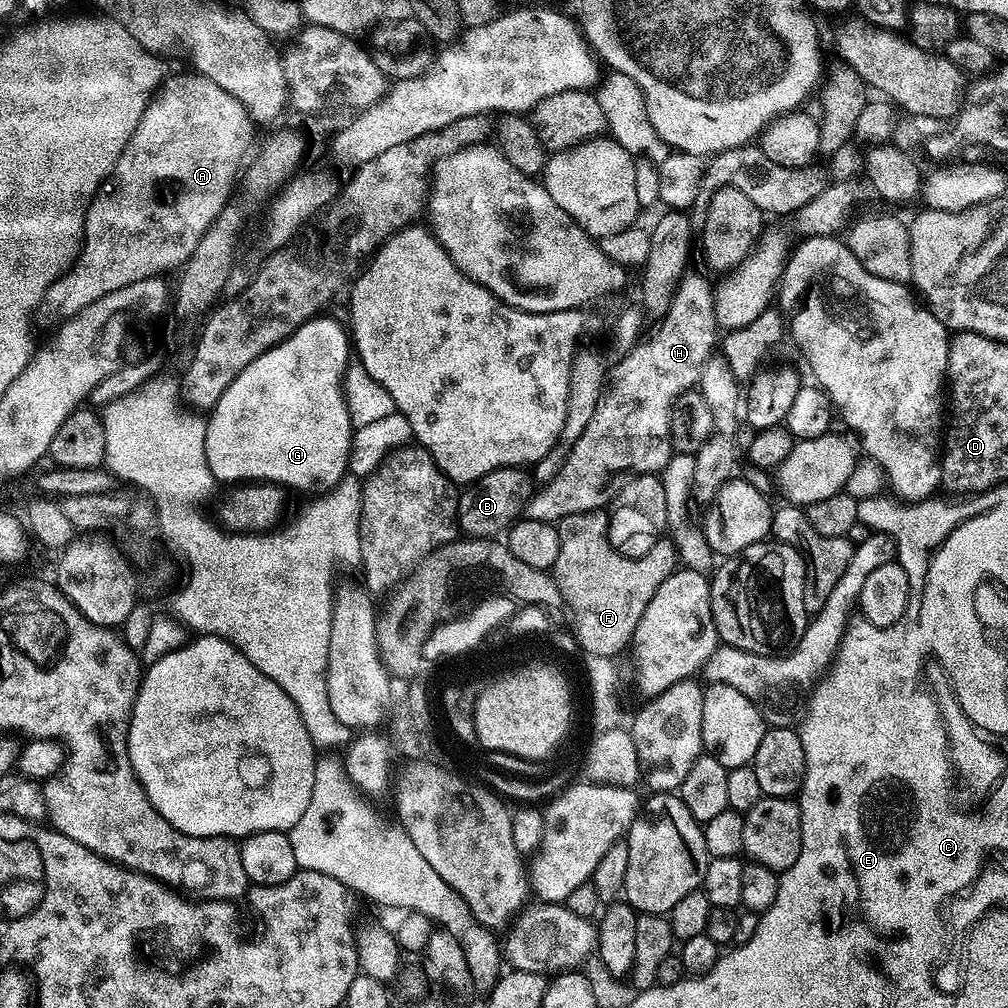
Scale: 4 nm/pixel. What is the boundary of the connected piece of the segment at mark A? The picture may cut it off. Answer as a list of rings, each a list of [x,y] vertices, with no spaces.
[[[195,70],[187,71],[180,72],[177,76],[169,75],[156,89],[152,101],[146,106],[146,110],[142,114],[142,122],[138,122],[138,130],[134,130],[130,142],[126,142],[126,150],[122,150],[122,154],[114,166],[111,176],[105,180],[104,185],[96,192],[96,197],[90,202],[88,212],[84,215],[84,235],[80,246],[80,256],[72,265],[71,271],[65,272],[59,280],[51,284],[44,295],[43,307],[49,308],[54,315],[60,316],[59,318],[78,314],[83,308],[90,306],[90,302],[94,302],[114,290],[122,290],[122,286],[142,282],[151,276],[163,277],[164,272],[170,271],[171,268],[173,270],[179,269],[194,254],[194,246],[198,246],[202,234],[206,234],[206,230],[216,223],[220,217],[220,211],[233,199],[232,187],[235,184],[237,187],[238,184],[238,173],[242,168],[240,159],[244,155],[246,155],[245,157],[249,155],[248,147],[252,144],[254,121],[248,114],[247,106],[238,98],[234,98],[234,94],[230,94],[222,86],[218,86],[210,78],[201,76]]]

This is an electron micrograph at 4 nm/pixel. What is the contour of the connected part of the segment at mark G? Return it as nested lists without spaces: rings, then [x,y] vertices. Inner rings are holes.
[[[324,314],[319,318],[307,320],[302,327],[292,331],[292,335],[286,337],[281,344],[276,344],[258,358],[254,358],[254,362],[250,362],[250,366],[246,366],[246,370],[242,370],[242,374],[238,374],[238,378],[234,378],[234,382],[230,382],[230,386],[222,394],[222,398],[218,398],[215,408],[211,409],[210,415],[207,417],[204,430],[204,453],[213,477],[217,481],[228,480],[227,482],[271,482],[287,486],[289,489],[320,488],[316,490],[327,490],[337,487],[343,481],[340,479],[348,472],[348,451],[352,445],[354,431],[342,389],[345,369],[350,362],[348,352],[350,356],[350,336],[345,325],[343,328],[338,321],[331,320],[328,314]]]

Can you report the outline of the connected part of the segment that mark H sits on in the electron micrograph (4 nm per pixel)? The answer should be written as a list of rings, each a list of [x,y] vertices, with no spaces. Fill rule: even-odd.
[[[685,269],[679,280],[675,298],[670,302],[664,316],[659,317],[656,329],[648,337],[633,344],[629,351],[611,365],[607,373],[607,387],[600,393],[600,400],[593,417],[587,423],[581,437],[568,449],[568,457],[560,473],[545,488],[537,487],[526,505],[526,516],[530,520],[541,520],[556,524],[570,514],[603,509],[616,499],[617,491],[626,478],[660,474],[674,455],[670,442],[668,411],[672,403],[683,392],[695,389],[700,382],[700,370],[718,344],[718,327],[714,316],[714,286],[698,270]]]

